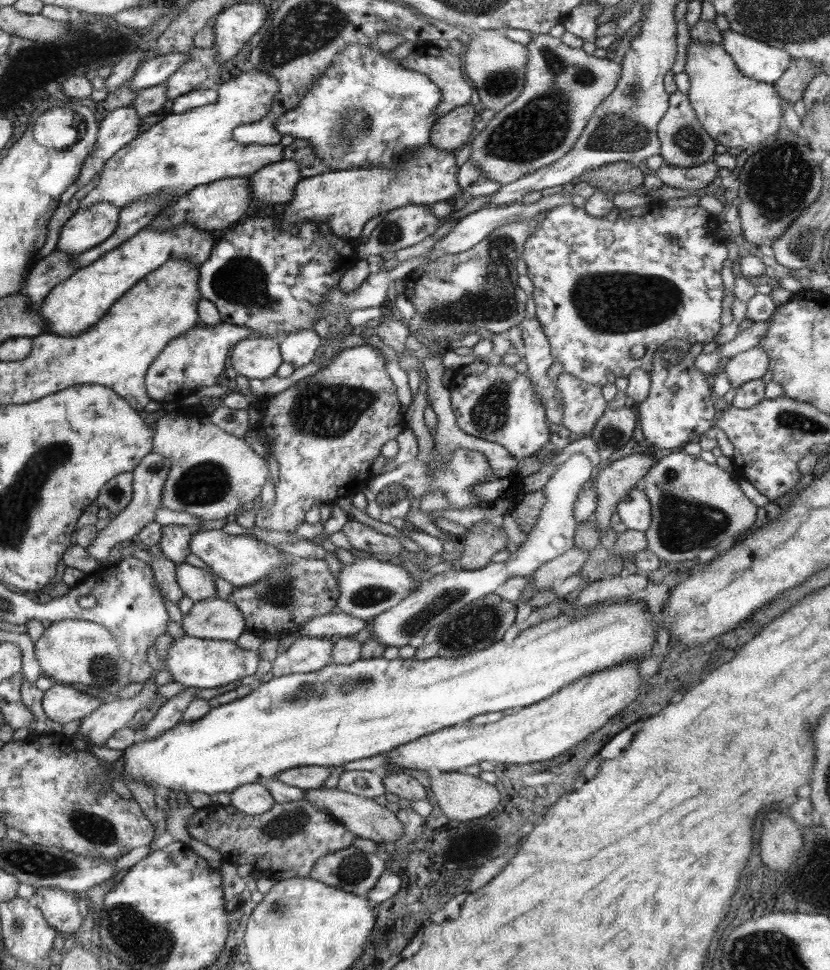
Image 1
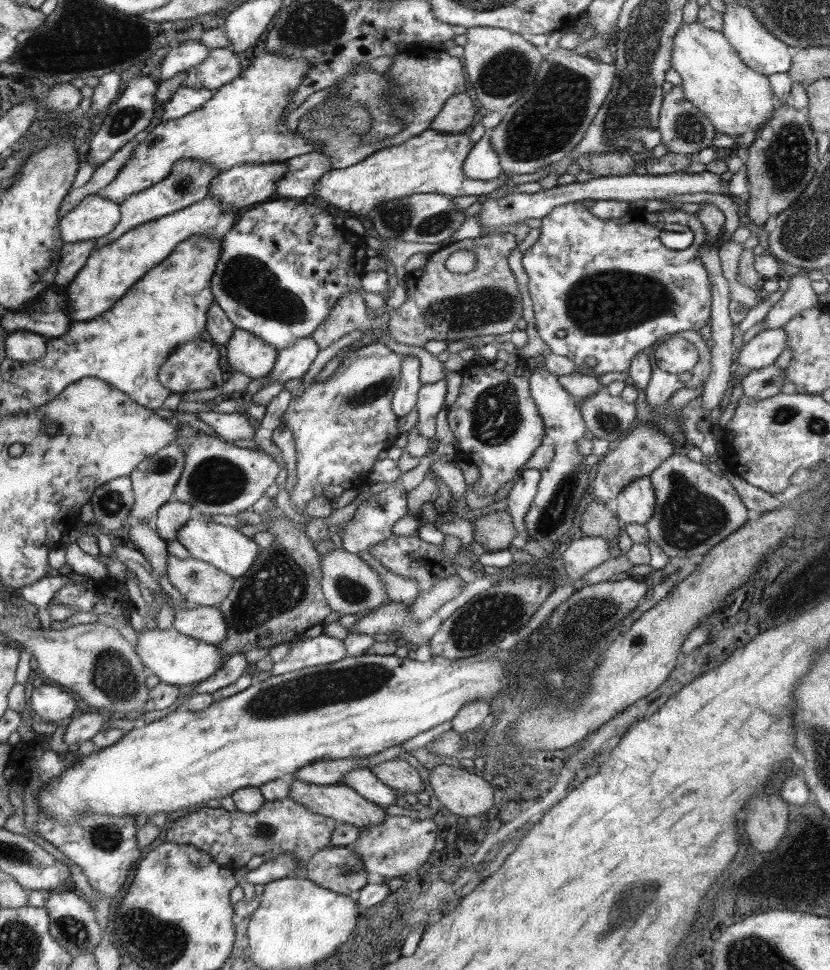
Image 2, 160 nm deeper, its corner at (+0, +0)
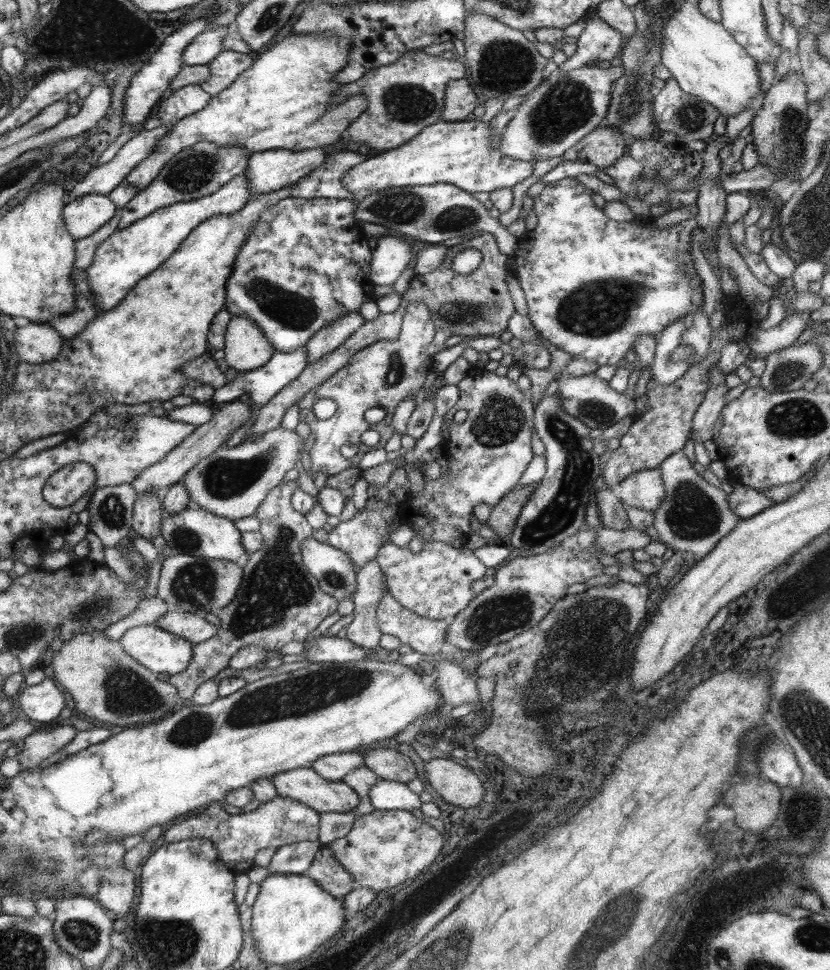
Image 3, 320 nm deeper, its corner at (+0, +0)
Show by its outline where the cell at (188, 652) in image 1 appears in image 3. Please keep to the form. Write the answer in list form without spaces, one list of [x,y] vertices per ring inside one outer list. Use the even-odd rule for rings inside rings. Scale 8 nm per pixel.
[[[156,625],[130,628],[119,641],[132,658],[156,674],[183,673],[195,657],[194,643]]]

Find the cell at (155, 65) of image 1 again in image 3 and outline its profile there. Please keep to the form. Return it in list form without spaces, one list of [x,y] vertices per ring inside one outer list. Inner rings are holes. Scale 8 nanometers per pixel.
[[[231,25],[212,28],[199,34],[183,52],[183,63],[188,66],[208,65],[224,50],[223,40]]]

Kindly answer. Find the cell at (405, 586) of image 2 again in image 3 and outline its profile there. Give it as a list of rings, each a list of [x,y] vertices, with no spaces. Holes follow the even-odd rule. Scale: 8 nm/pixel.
[[[374,560],[357,570],[357,590],[351,596],[354,619],[346,627],[346,639],[362,648],[376,648],[382,631],[377,621],[381,596],[388,591],[380,565]]]

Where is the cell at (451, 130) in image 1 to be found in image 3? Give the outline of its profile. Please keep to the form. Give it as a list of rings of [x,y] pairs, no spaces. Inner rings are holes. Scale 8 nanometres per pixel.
[[[463,77],[446,83],[441,119],[452,122],[465,121],[474,108],[479,106],[479,97],[468,80]]]

